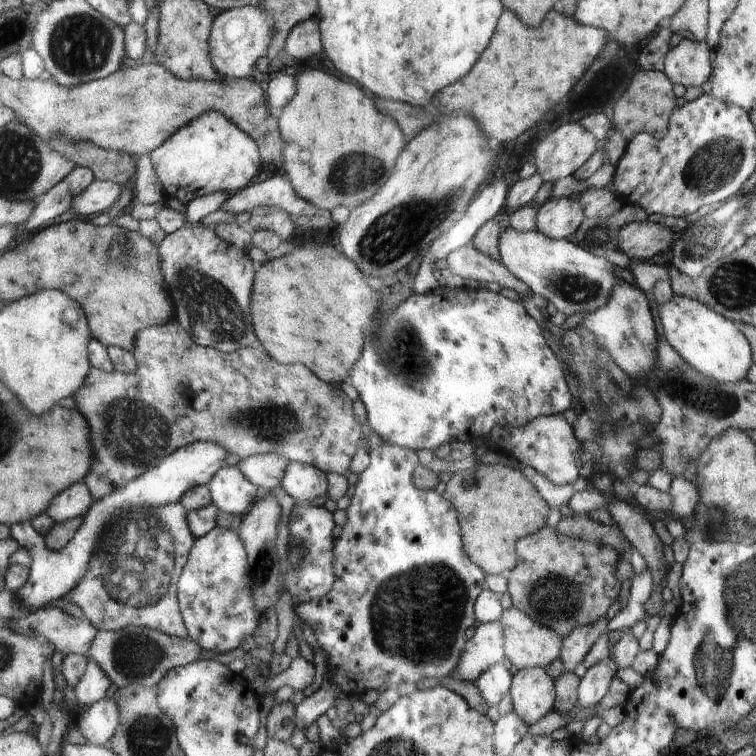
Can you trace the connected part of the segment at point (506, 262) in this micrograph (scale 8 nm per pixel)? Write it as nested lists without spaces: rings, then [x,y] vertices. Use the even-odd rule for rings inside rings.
[[[509,226],[500,237],[500,261],[516,278],[527,283],[536,297],[552,302],[558,312],[570,316],[602,308],[616,289],[616,278],[610,274],[612,264],[582,250],[573,240],[551,239],[540,231],[517,231]]]

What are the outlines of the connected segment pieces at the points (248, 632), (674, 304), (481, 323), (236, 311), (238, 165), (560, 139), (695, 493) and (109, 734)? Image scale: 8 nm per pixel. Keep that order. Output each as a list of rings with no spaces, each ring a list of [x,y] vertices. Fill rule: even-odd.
[[[219,526],[198,537],[192,545],[188,560],[181,570],[178,586],[178,601],[184,626],[189,638],[204,650],[230,652],[240,642],[253,636],[261,621],[261,612],[253,605],[250,590],[244,591],[248,574],[247,549],[238,531]],[[230,603],[236,605],[230,612]]]
[[[673,295],[657,309],[662,336],[694,370],[719,383],[746,379],[754,364],[754,355],[751,343],[734,321],[712,311],[704,303],[682,295]]]
[[[454,289],[452,294],[440,294],[434,290],[434,302],[430,292],[424,296],[409,296],[405,301],[401,302],[396,309],[391,311],[386,318],[386,322],[380,328],[380,334],[376,338],[368,338],[368,350],[364,350],[364,358],[360,358],[360,362],[356,362],[354,370],[352,370],[352,378],[349,378],[350,384],[356,388],[360,400],[364,403],[366,412],[369,414],[369,422],[374,433],[378,434],[386,443],[392,443],[407,449],[420,450],[430,449],[435,451],[440,444],[450,443],[454,438],[462,438],[464,434],[468,434],[472,430],[472,426],[476,430],[472,430],[474,436],[480,436],[482,428],[488,426],[488,432],[498,424],[498,426],[524,426],[530,421],[534,421],[538,416],[553,415],[556,412],[564,412],[566,408],[570,408],[572,404],[572,396],[570,390],[566,386],[564,380],[564,372],[560,366],[560,360],[556,358],[556,354],[548,348],[542,330],[538,326],[538,322],[534,318],[528,316],[528,312],[524,310],[524,306],[520,301],[514,302],[502,293],[492,294],[487,289]]]
[[[186,224],[176,232],[168,233],[159,246],[160,268],[163,278],[168,278],[168,290],[176,302],[176,318],[187,333],[204,346],[220,352],[234,352],[248,348],[256,342],[256,334],[250,318],[250,298],[254,284],[254,266],[246,252],[222,240],[211,227],[202,224]]]
[[[212,111],[204,113],[198,119],[184,125],[182,129],[178,129],[166,143],[153,150],[149,157],[156,174],[163,182],[168,202],[184,208],[192,199],[199,196],[218,191],[226,191],[232,195],[239,190],[246,189],[260,170],[261,156],[258,156],[256,143],[252,140],[251,135],[240,130],[235,122],[232,122],[226,115]]]
[[[579,121],[564,123],[536,145],[537,173],[551,183],[570,177],[594,156],[594,150],[596,137],[591,131]]]
[[[682,474],[674,476],[669,488],[671,496],[671,508],[673,516],[676,519],[686,521],[690,519],[692,514],[700,505],[701,492],[691,483],[684,478]]]
[[[106,696],[88,708],[83,708],[75,725],[89,743],[102,747],[109,745],[119,728],[120,720],[119,704],[115,696]]]

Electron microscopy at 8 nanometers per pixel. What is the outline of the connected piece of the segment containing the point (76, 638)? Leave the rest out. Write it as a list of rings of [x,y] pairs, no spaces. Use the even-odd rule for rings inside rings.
[[[57,602],[32,611],[28,620],[30,620],[32,630],[47,638],[48,642],[51,642],[51,645],[55,646],[64,656],[67,654],[86,656],[97,632],[85,616],[76,618],[75,615],[68,614]]]

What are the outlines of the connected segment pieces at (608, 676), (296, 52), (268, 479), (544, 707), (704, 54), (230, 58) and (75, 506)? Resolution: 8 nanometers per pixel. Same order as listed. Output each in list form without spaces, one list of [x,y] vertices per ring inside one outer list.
[[[612,656],[591,666],[586,674],[580,678],[577,688],[577,709],[598,704],[604,698],[604,694],[608,692],[610,682],[618,670],[619,666]]]
[[[316,18],[299,22],[294,26],[287,37],[285,49],[292,58],[298,60],[320,56],[318,52],[322,52],[322,44]]]
[[[263,454],[244,457],[238,467],[257,487],[274,491],[282,487],[288,463],[289,460],[279,454]]]
[[[545,667],[513,670],[511,690],[513,710],[528,726],[538,722],[554,708],[554,680]]]
[[[686,37],[665,56],[663,72],[673,83],[685,87],[700,87],[712,74],[710,48],[706,41]]]
[[[232,7],[218,14],[211,26],[209,49],[216,70],[226,79],[248,79],[256,62],[271,48],[275,18],[262,7]]]
[[[76,482],[72,490],[64,490],[60,498],[54,498],[54,502],[44,513],[52,517],[56,523],[61,523],[84,515],[91,507],[91,503],[91,491],[83,482]]]

